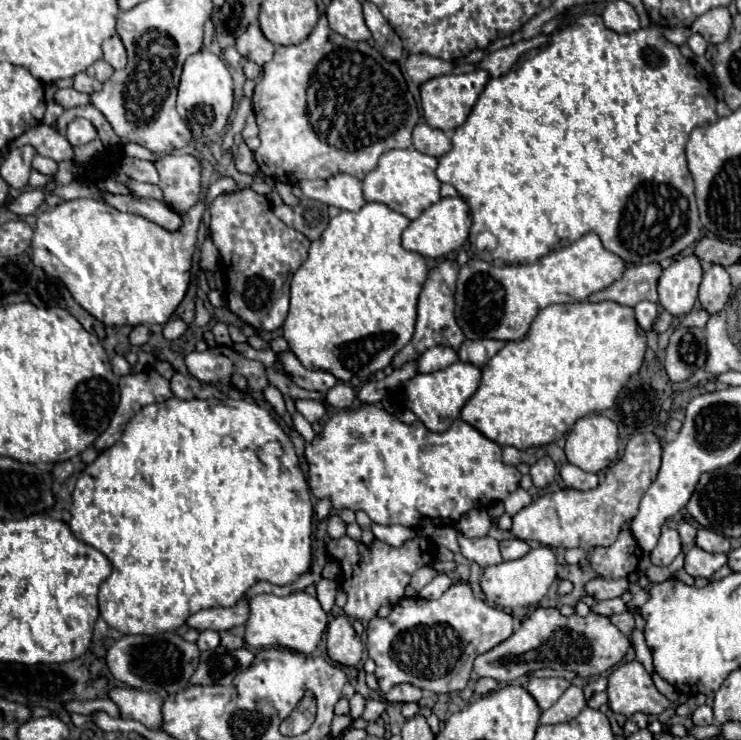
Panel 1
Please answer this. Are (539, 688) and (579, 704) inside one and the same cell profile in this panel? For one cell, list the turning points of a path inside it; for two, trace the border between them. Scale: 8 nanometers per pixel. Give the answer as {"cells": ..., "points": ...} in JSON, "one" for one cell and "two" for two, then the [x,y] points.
{"cells":"two","points":[[542,710],[552,707],[571,684]]}

